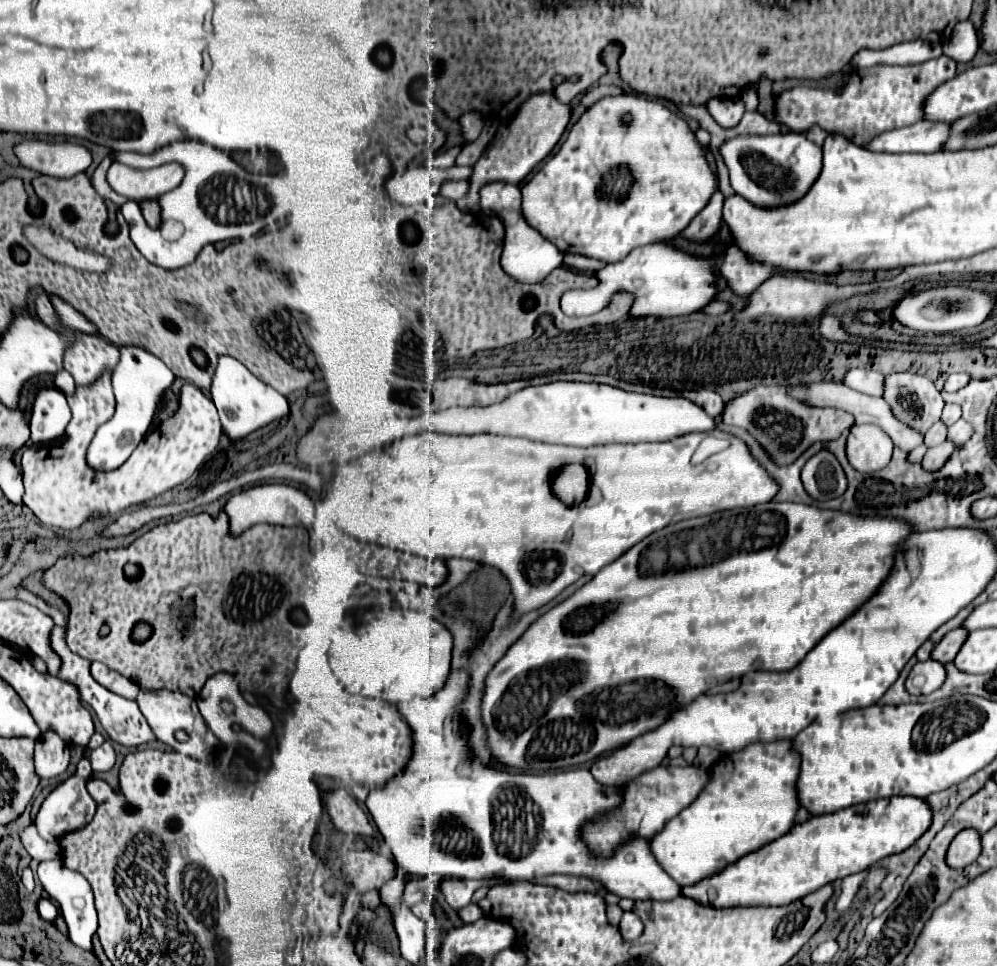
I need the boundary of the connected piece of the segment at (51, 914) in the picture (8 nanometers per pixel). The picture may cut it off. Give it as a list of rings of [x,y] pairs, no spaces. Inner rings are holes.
[[[43,898],[43,900],[37,904],[37,910],[39,910],[41,918],[43,918],[43,920],[47,920],[47,922],[55,922],[55,920],[57,920],[57,916],[59,916],[57,906],[55,906],[49,898]]]

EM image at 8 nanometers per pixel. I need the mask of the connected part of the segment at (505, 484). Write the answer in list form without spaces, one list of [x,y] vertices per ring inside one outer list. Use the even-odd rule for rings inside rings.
[[[711,430],[709,434],[705,432],[693,432],[693,434],[685,434],[683,438],[673,438],[669,442],[653,442],[653,444],[605,444],[605,446],[591,446],[591,448],[569,448],[569,446],[553,446],[553,444],[543,444],[543,442],[533,442],[533,440],[525,440],[525,438],[501,438],[501,436],[491,436],[491,434],[477,434],[477,436],[443,436],[443,434],[417,434],[417,436],[407,436],[399,442],[393,442],[391,446],[385,446],[381,452],[371,452],[365,454],[361,458],[357,458],[355,462],[347,464],[343,468],[343,476],[345,478],[333,478],[331,484],[331,492],[327,502],[335,508],[335,520],[337,524],[349,532],[353,538],[357,540],[365,540],[365,542],[375,542],[387,548],[397,548],[409,554],[417,554],[417,556],[425,556],[429,560],[435,558],[469,558],[475,562],[483,562],[483,564],[491,564],[495,568],[499,568],[511,582],[511,594],[513,594],[513,616],[521,618],[527,612],[533,612],[541,606],[545,606],[547,602],[551,602],[557,594],[561,594],[567,586],[571,586],[573,582],[577,582],[581,576],[595,576],[603,566],[607,566],[609,562],[617,560],[621,554],[625,554],[631,546],[635,546],[637,542],[641,542],[643,538],[647,538],[649,534],[669,526],[671,522],[681,522],[681,520],[689,520],[689,518],[697,518],[697,516],[705,516],[705,514],[713,514],[713,512],[721,512],[721,510],[731,510],[731,508],[739,508],[739,506],[755,506],[755,504],[765,504],[771,502],[775,498],[775,494],[779,492],[779,482],[771,478],[771,474],[753,458],[753,454],[747,450],[747,444],[727,432],[721,430]],[[707,436],[715,436],[715,438],[723,438],[729,440],[731,446],[709,456],[705,462],[701,464],[691,464],[691,456],[697,450],[699,442],[705,440]],[[567,464],[583,464],[589,472],[589,484],[593,488],[599,488],[601,492],[601,500],[597,504],[587,504],[581,502],[579,506],[567,506],[563,504],[551,488],[551,474],[555,474],[555,470],[567,466]]]

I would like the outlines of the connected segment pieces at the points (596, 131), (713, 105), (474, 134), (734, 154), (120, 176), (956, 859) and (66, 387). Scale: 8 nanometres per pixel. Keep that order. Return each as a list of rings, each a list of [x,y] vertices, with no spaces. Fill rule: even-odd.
[[[619,94],[619,96],[605,96],[583,112],[583,116],[571,128],[571,132],[569,132],[567,140],[563,142],[563,146],[559,148],[559,152],[553,158],[549,158],[545,162],[545,166],[521,188],[521,194],[523,194],[525,218],[529,218],[529,224],[533,228],[541,230],[541,234],[545,234],[545,238],[549,238],[563,254],[581,254],[581,256],[597,258],[597,260],[603,260],[603,262],[611,264],[611,262],[623,260],[633,248],[653,244],[653,242],[661,242],[661,240],[671,240],[677,234],[681,234],[687,228],[687,224],[697,216],[697,212],[709,202],[715,188],[717,188],[717,176],[709,168],[703,148],[699,146],[699,142],[695,140],[695,134],[689,130],[689,126],[683,118],[679,118],[677,114],[673,114],[669,108],[665,108],[659,102],[639,98],[635,94]],[[625,112],[629,112],[633,116],[629,126],[621,124],[621,114],[625,114]]]
[[[711,98],[707,104],[709,114],[723,128],[737,126],[743,118],[743,102],[741,98]]]
[[[473,110],[473,112],[467,112],[459,118],[459,124],[461,124],[461,136],[465,138],[465,142],[473,142],[479,138],[481,130],[483,130],[483,116]]]
[[[795,132],[777,136],[737,136],[721,146],[721,154],[735,192],[759,208],[779,208],[799,202],[821,172],[821,146]]]
[[[117,162],[107,172],[109,186],[131,200],[151,200],[179,186],[185,170],[181,164],[163,164],[153,170],[133,170]]]
[[[963,830],[951,842],[947,850],[947,864],[951,868],[965,868],[977,860],[981,854],[981,838],[975,830]]]
[[[61,370],[61,372],[57,374],[57,384],[55,384],[55,388],[59,388],[59,390],[65,392],[65,394],[71,394],[71,392],[75,390],[75,380],[73,380],[73,376],[71,376],[69,372]]]

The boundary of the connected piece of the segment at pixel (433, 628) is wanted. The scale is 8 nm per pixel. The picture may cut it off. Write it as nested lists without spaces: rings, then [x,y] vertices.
[[[393,608],[387,612],[371,610],[363,614],[359,610],[355,612],[353,620],[355,620],[355,628],[351,632],[341,630],[339,634],[335,634],[331,650],[329,650],[331,670],[349,694],[379,698],[379,700],[391,702],[397,708],[397,702],[429,698],[443,688],[451,668],[451,650],[453,650],[453,636],[443,624],[439,624],[425,612],[403,610],[403,608]]]

